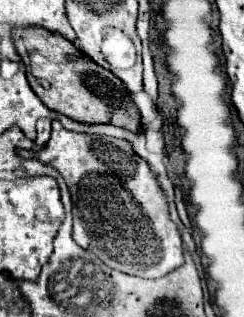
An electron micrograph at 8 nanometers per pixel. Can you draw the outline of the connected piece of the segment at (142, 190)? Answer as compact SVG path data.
M58 120L52 122L52 136L42 150L18 150L22 158L36 158L44 164L54 166L66 180L72 194L72 216L74 216L74 242L80 248L94 252L106 266L120 270L124 274L134 274L142 278L160 278L184 264L182 238L176 224L168 216L168 204L162 188L150 166L134 154L126 140L104 138L98 140L92 134L68 132Z

